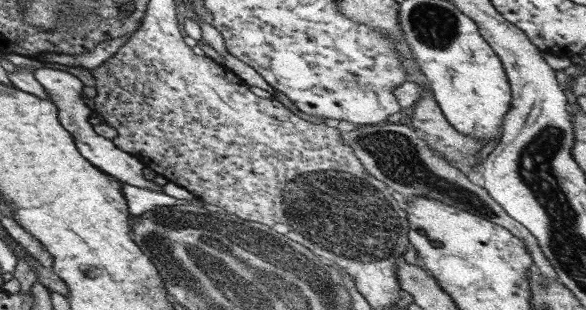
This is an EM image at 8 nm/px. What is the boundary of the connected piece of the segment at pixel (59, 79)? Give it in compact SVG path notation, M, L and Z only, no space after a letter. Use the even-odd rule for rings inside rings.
M41 67L33 70L33 77L40 84L41 88L45 90L49 100L55 104L57 108L57 120L71 137L77 152L87 159L93 166L99 170L106 172L108 175L119 179L125 184L131 186L138 186L139 188L148 188L152 190L161 191L161 186L158 186L151 180L145 180L142 175L141 161L135 158L132 154L117 148L109 139L99 136L93 129L92 125L87 121L91 110L87 107L86 101L81 99L81 93L84 85L74 75L59 69L50 69L49 67Z

